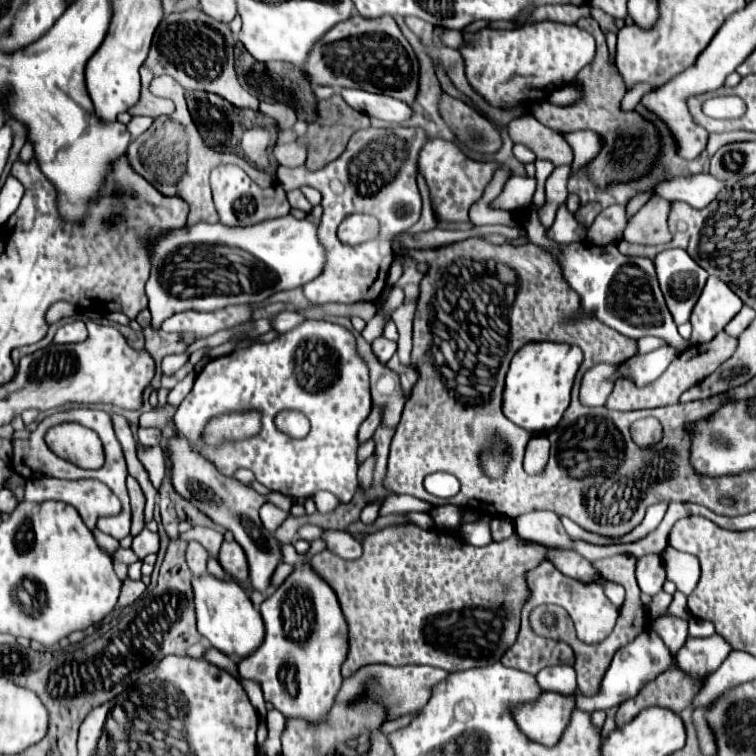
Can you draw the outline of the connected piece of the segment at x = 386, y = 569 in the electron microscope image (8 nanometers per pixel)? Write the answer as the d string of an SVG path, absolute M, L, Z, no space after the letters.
M406 523L368 533L362 543L364 555L356 561L346 561L328 549L314 555L310 559L312 567L336 591L350 625L350 651L342 665L342 677L352 677L360 667L374 663L392 667L430 665L452 673L500 661L502 653L506 653L518 635L520 609L530 595L524 573L546 559L544 545L520 547L518 541L520 537L514 533L502 543L472 547L464 543L458 533L420 529Z

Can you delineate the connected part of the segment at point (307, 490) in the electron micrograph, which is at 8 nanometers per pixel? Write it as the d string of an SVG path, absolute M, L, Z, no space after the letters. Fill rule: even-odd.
M304 321L302 325L280 335L272 343L258 343L254 347L232 351L226 357L212 359L198 373L192 391L180 403L174 415L174 425L190 441L198 443L204 431L204 423L208 419L226 411L246 411L246 409L258 409L262 413L262 431L256 437L244 441L226 441L218 447L202 449L202 453L210 457L224 475L234 475L238 469L244 467L250 469L256 475L256 481L260 481L264 487L288 497L310 497L316 491L330 491L332 495L338 497L340 503L348 503L354 497L358 489L356 433L362 421L372 411L372 399L370 399L366 363L362 361L356 349L356 337L348 329L326 321ZM284 409L296 409L308 417L312 429L304 439L294 439L282 433L274 425L274 417Z

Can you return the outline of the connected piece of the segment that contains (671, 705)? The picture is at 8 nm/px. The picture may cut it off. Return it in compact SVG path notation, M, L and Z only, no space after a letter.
M680 669L664 671L654 681L650 681L636 697L620 705L616 713L616 725L622 727L646 707L664 707L664 709L672 709L674 713L680 713L692 705L692 699L698 695L700 687L702 681L692 679Z

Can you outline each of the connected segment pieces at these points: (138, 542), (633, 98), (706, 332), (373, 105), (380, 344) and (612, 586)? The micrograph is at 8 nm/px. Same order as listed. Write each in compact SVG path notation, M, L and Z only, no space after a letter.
M142 529L142 533L136 535L132 541L132 551L138 555L138 559L144 559L150 553L158 553L158 545L160 545L158 535L152 533L150 529Z
M642 83L642 85L634 85L634 87L624 95L624 99L622 99L622 111L634 109L636 103L642 99L642 95L648 93L648 91L652 91L650 85L644 85L644 83Z
M708 277L706 287L694 305L690 323L692 323L692 335L690 343L708 343L720 333L730 319L742 309L742 301L734 291L720 281L718 277Z
M342 89L340 95L344 101L354 107L356 111L362 111L370 117L384 119L384 121L404 121L412 115L410 107L398 99L386 97L386 95L376 95L376 93L366 93L360 89Z
M378 337L374 343L372 343L372 349L376 353L376 357L386 363L394 353L396 353L396 341L390 341L386 337Z
M608 583L608 585L606 585L606 595L608 595L608 599L610 599L616 607L620 607L622 601L624 601L624 589L622 589L622 585L618 585L618 583Z

